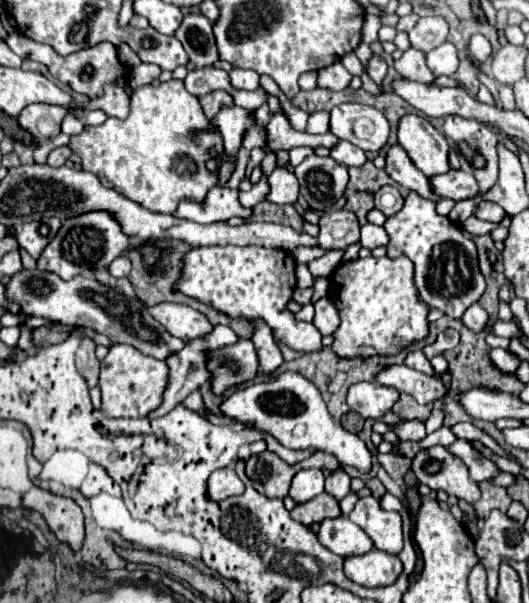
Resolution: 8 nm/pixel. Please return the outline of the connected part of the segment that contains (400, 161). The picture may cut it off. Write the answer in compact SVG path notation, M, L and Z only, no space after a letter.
M400 144L388 146L388 152L386 152L386 168L384 170L400 186L404 186L408 190L414 190L414 192L418 192L424 198L430 198L430 200L436 200L436 202L440 200L432 192L432 188L428 184L428 176L424 176L416 168L416 164L412 164L410 156L406 154L406 150Z

